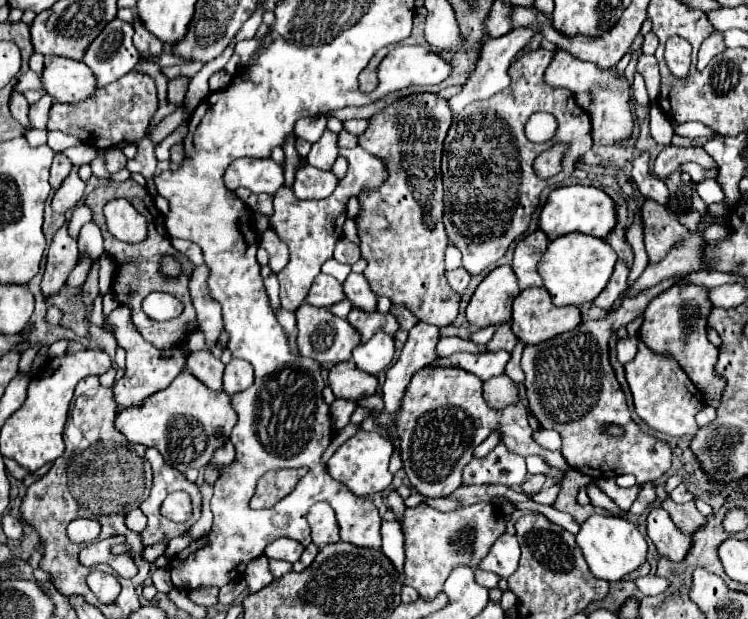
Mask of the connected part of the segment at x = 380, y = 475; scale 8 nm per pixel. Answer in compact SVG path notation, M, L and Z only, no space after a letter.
M360 430L356 436L346 440L328 460L328 472L334 480L346 484L356 496L372 496L390 486L392 474L388 472L388 462L392 456L392 444L378 432Z

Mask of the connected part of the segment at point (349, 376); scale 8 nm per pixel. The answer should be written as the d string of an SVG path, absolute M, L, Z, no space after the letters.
M352 360L340 362L330 370L330 388L334 390L336 398L346 398L346 400L360 400L376 392L378 380L372 374L366 374L356 368Z

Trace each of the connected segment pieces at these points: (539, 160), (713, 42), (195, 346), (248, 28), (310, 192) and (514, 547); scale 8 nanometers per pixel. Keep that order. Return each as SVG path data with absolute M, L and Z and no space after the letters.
M558 142L550 150L542 152L534 160L534 172L538 178L552 178L562 170L562 160L568 152L568 144Z
M714 30L702 44L704 44L704 60L702 60L702 48L700 48L700 52L698 52L698 70L706 68L706 64L708 64L714 56L718 56L718 54L722 54L722 52L726 50L724 36L722 36L722 32L718 32L718 30Z
M118 306L110 314L110 324L114 326L114 336L118 340L118 346L122 346L126 350L126 354L128 354L126 356L124 376L114 386L114 396L116 396L116 402L118 402L118 410L128 408L132 404L140 404L150 394L170 386L170 382L184 370L188 354L196 352L196 350L206 350L206 340L204 340L202 332L198 332L198 328L194 332L190 332L186 336L186 340L182 344L174 346L174 348L161 350L152 346L152 344L148 344L140 336L140 332L134 328L132 318L130 318L130 308L126 308L126 306Z
M260 8L253 12L252 16L250 16L250 18L244 22L242 28L236 34L237 42L243 39L250 39L254 37L259 26L262 24L262 15L263 12Z
M304 166L296 172L296 182L294 182L294 194L300 200L318 200L326 198L334 192L338 180L334 178L332 172L324 172L312 166Z
M502 534L498 542L490 548L488 556L478 564L478 568L507 579L518 568L520 546L516 534Z

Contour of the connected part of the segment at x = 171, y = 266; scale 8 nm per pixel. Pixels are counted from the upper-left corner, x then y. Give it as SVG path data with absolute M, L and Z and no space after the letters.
M166 256L162 260L162 268L160 268L162 276L168 276L168 278L178 278L182 274L182 264L178 260L174 260L172 256Z

